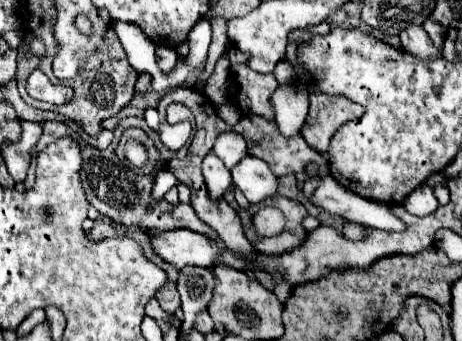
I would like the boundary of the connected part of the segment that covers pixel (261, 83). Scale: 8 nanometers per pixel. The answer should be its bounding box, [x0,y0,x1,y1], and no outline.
[230,64,278,122]

